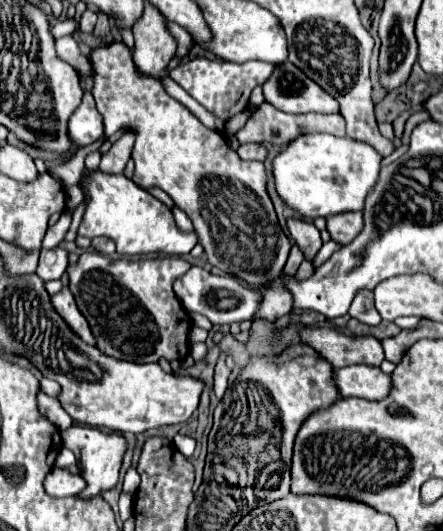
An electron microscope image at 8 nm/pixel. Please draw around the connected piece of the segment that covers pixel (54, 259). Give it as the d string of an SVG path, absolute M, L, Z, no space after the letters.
M56 246L52 250L42 248L36 274L44 282L54 280L54 278L62 278L62 274L66 272L66 268L68 268L68 250L64 250L62 246Z

